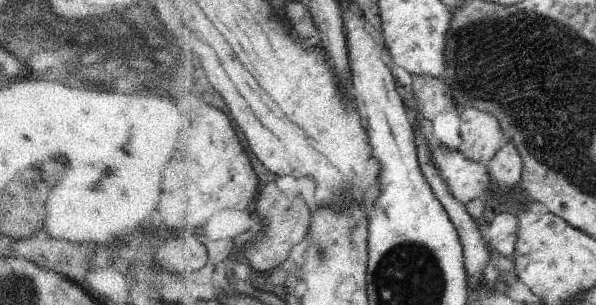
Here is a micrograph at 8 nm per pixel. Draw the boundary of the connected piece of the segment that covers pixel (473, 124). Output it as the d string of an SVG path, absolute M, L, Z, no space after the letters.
M464 108L461 116L461 146L459 153L473 158L475 162L489 162L506 143L503 128L497 116L477 108Z

